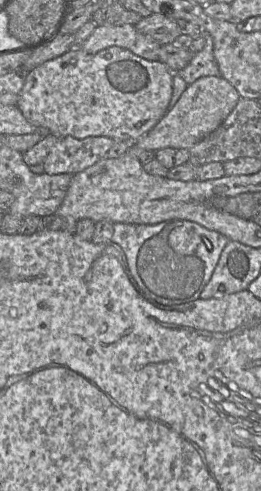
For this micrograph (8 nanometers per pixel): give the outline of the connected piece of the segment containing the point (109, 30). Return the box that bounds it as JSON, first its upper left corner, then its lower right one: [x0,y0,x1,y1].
[80,24,162,61]

